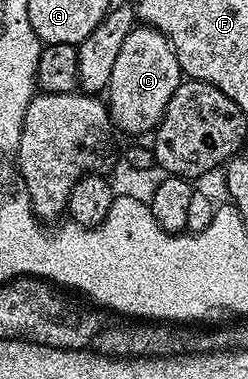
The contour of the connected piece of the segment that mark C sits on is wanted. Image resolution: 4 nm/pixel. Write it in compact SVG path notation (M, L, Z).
M145 24L135 25L131 33L127 35L126 40L123 41L122 48L119 49L118 59L115 61L115 66L109 78L107 106L112 124L116 128L118 126L121 130L133 135L152 132L159 120L162 119L167 102L171 99L171 94L182 81L183 76L177 54L175 54L165 35L161 31L155 30L154 27L148 27Z

